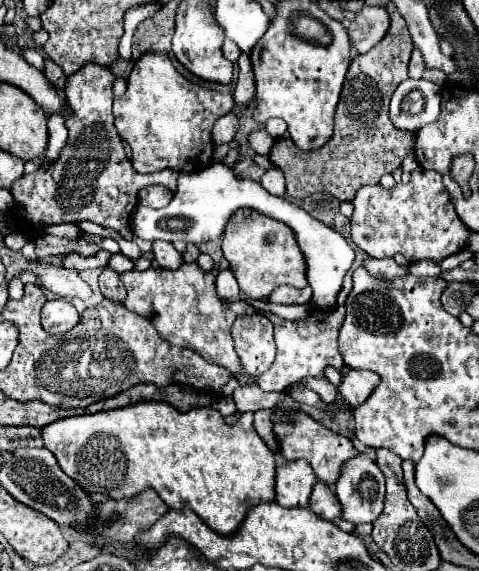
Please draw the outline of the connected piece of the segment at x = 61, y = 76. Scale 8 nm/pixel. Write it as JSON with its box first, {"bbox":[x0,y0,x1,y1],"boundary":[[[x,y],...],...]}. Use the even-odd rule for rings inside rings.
{"bbox":[45,58,67,90],"boundary":[[[45,58],[45,76],[59,88],[59,90],[63,90],[65,88],[65,82],[67,82],[67,76],[65,76],[65,72],[63,72],[63,68],[61,66],[57,66],[55,62],[51,62],[51,58]]]}

